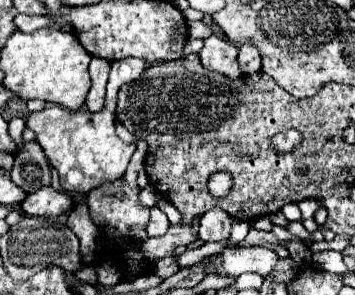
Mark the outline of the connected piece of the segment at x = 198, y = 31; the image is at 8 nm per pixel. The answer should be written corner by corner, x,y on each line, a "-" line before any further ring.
195,21
195,23
189,23
189,37
195,37
195,39
205,39
209,37
213,31
207,23
203,21

